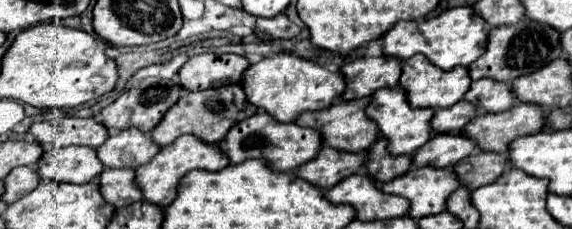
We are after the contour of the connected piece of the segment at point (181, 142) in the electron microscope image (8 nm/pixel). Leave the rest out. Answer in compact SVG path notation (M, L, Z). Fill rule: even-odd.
M179 136L175 142L161 148L147 164L135 168L135 184L143 192L143 200L147 200L159 208L167 208L167 204L171 204L175 198L175 190L177 190L179 178L183 178L183 174L187 174L191 170L215 172L215 170L223 170L227 164L229 164L229 160L219 152L217 146L209 146L195 136Z

